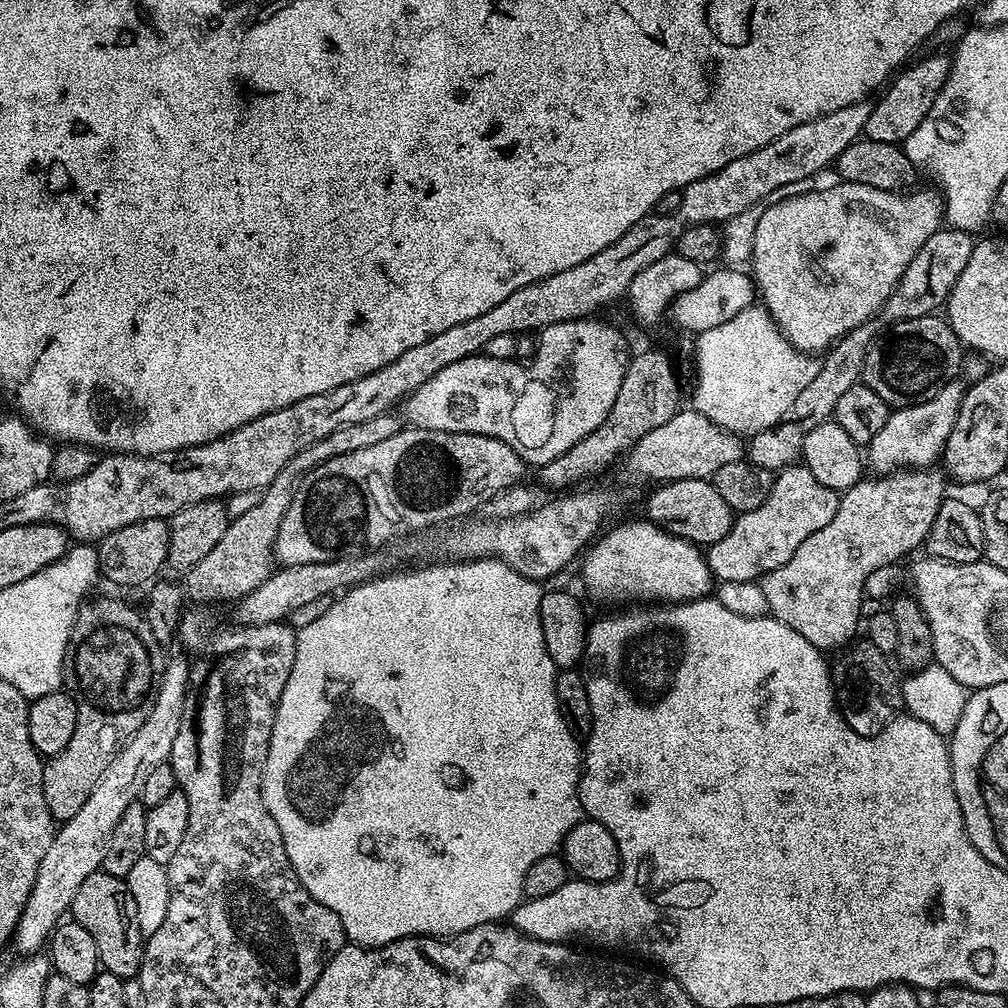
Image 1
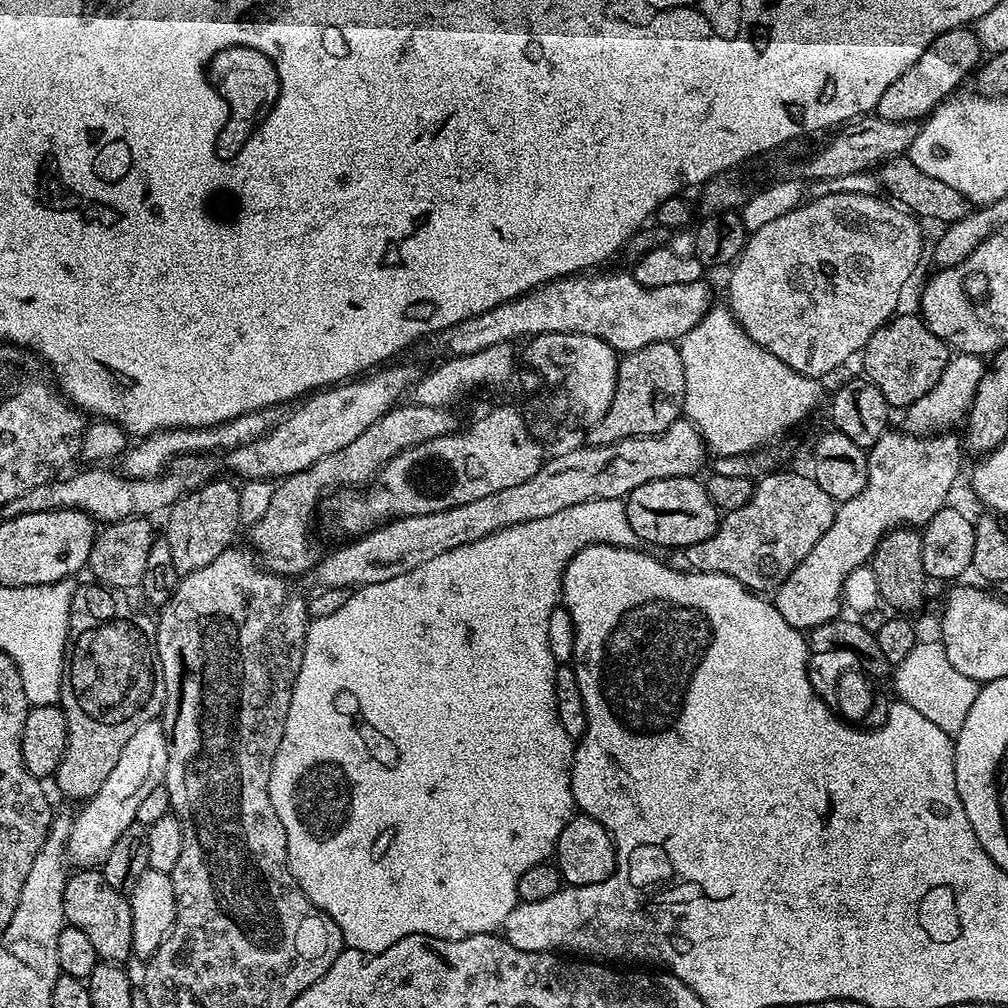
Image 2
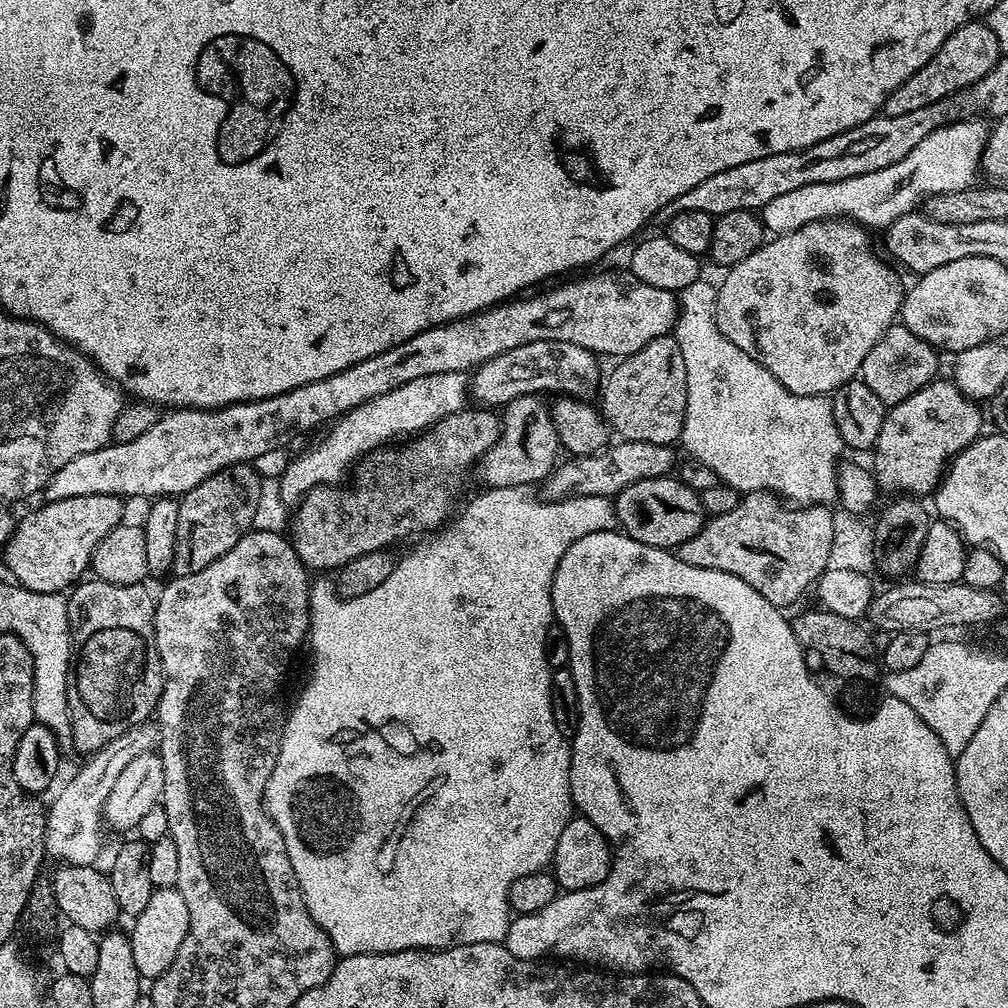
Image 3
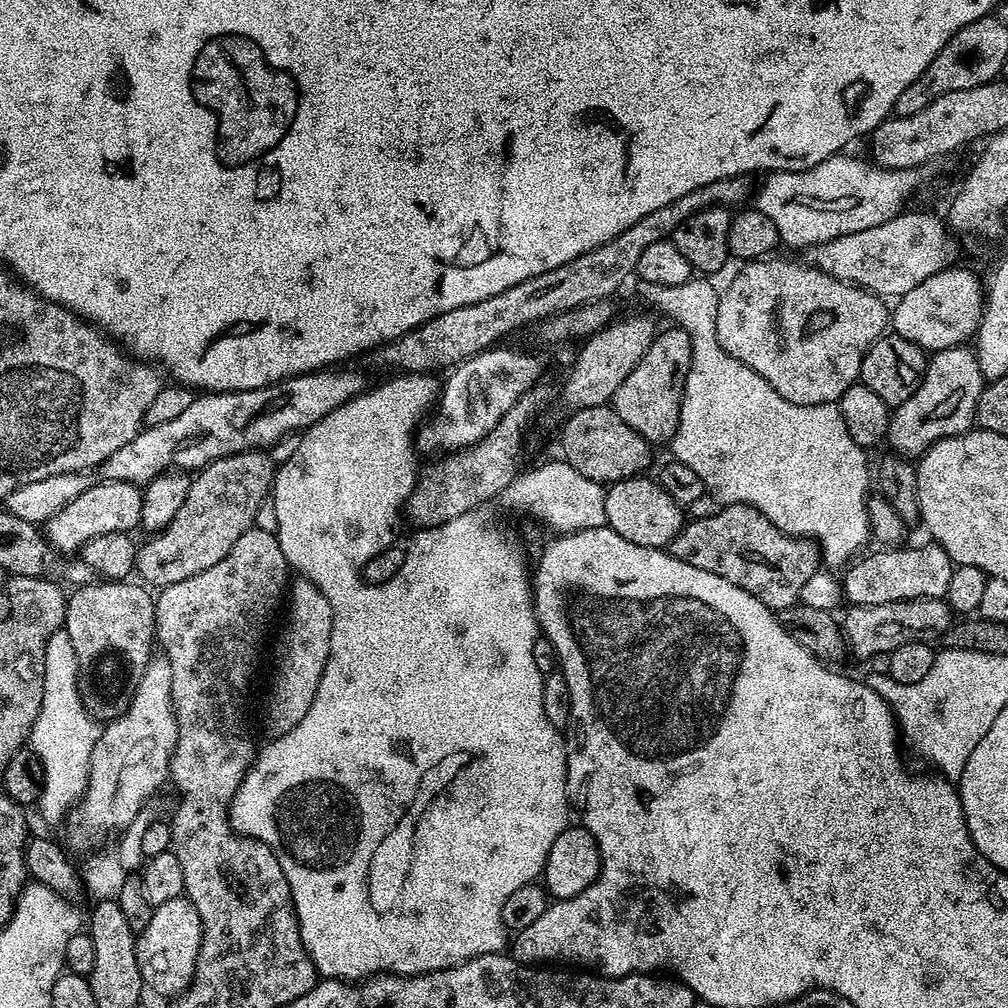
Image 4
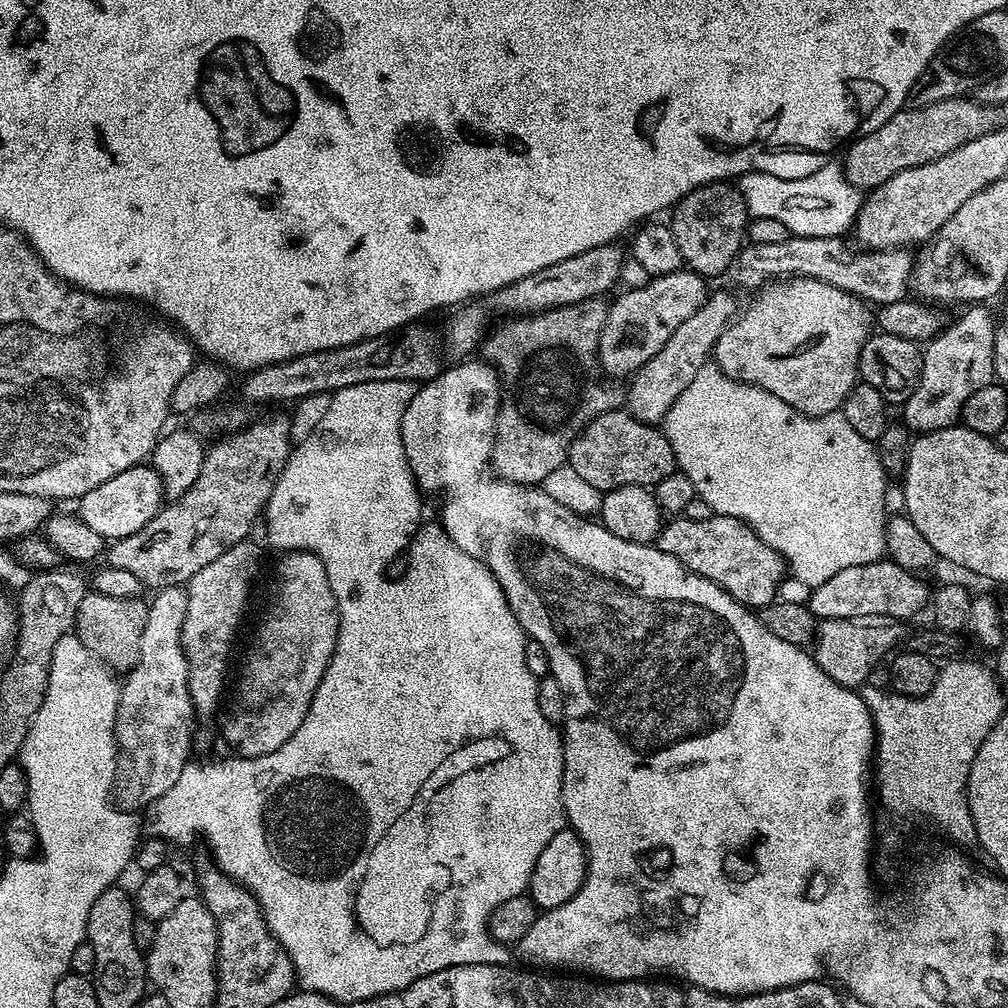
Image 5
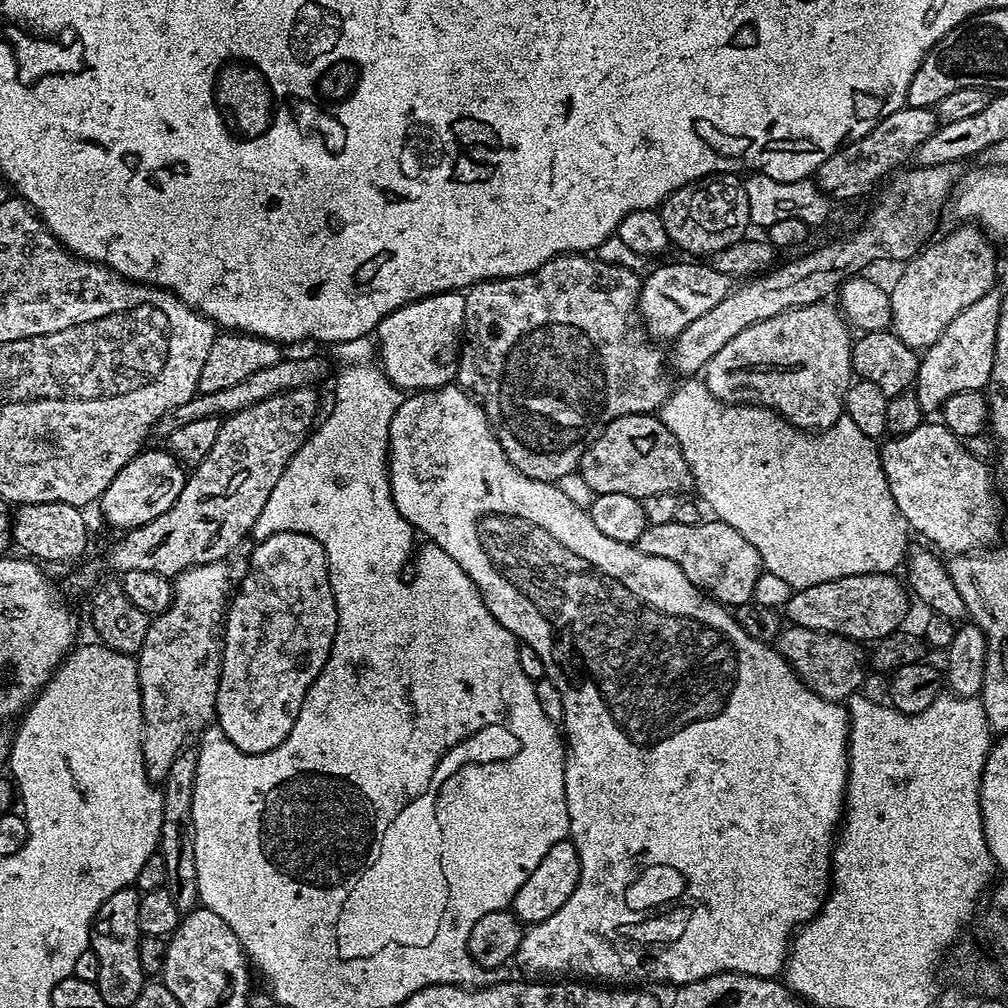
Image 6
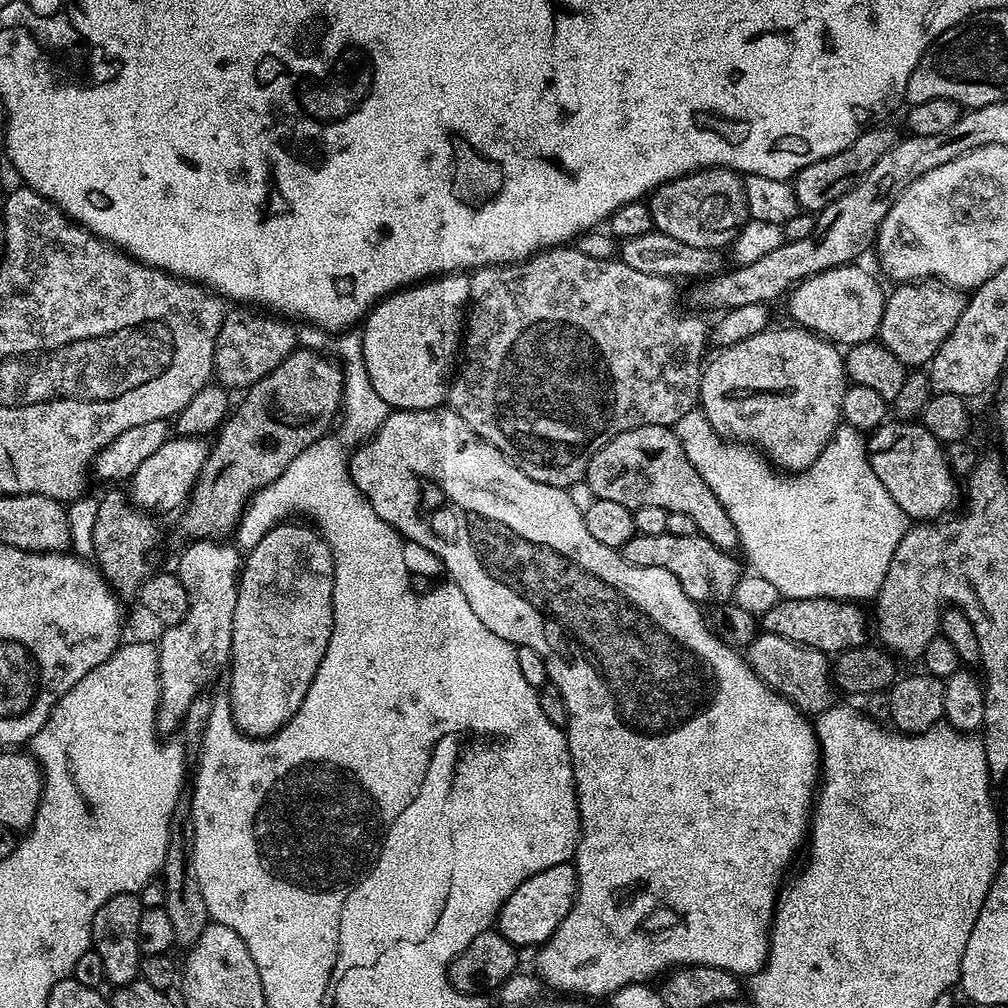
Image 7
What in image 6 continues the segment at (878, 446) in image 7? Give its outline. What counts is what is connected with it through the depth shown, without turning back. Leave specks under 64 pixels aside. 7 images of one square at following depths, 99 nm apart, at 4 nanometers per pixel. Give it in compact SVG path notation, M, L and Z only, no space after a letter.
M925 422L910 430L910 434L885 439L885 444L879 445L882 470L886 474L890 494L894 502L898 502L898 510L902 510L902 518L906 518L909 529L915 535L917 532L925 536L929 540L925 541L933 549L947 554L981 551L985 546L995 545L1000 536L1000 500L992 485L993 469L985 461L974 458L974 454L966 450L964 440L954 435L943 422L935 423Z

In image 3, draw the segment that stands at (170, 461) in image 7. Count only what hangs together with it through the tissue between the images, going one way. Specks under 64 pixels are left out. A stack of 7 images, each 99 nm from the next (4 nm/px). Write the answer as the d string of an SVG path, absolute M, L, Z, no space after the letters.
M86 494L78 498L49 500L41 503L41 508L34 509L29 516L21 515L8 543L2 548L4 564L12 575L9 577L21 588L29 588L32 592L63 593L71 589L89 571L94 546L98 546L98 542L102 542L102 538L106 538L106 534L110 534L110 530L114 530L125 519L124 504L125 501L119 496Z

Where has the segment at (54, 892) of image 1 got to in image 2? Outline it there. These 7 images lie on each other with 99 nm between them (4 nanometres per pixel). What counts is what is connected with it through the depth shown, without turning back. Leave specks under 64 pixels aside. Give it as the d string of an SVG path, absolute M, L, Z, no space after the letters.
M159 719L146 722L146 726L142 726L142 730L134 733L130 742L122 746L122 754L118 754L118 763L114 770L110 770L110 778L106 778L100 789L88 797L81 807L85 808L72 820L66 856L77 869L92 870L103 865L114 842L118 842L128 827L136 823L138 806L142 806L142 801L155 788L163 785L167 761L168 734L165 725Z

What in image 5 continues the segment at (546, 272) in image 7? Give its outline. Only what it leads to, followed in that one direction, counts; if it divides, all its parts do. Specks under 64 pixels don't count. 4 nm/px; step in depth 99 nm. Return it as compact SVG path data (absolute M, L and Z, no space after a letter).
M603 299L583 300L545 312L533 312L531 316L508 318L505 324L498 325L493 332L491 329L485 335L482 341L483 351L516 352L521 348L524 352L536 352L536 372L522 377L513 386L512 393L509 396L507 393L500 401L490 465L491 471L499 479L510 484L543 485L544 479L554 474L554 470L565 467L568 451L579 432L603 412L611 412L621 407L621 389L619 392L612 385L615 383L602 375L600 367L600 335L607 313L608 304Z

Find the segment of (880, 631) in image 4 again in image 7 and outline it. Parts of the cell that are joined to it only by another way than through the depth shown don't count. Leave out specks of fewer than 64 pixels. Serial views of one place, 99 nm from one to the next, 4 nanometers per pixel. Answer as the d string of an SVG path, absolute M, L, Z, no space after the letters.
M761 631L746 648L749 666L774 689L805 714L819 714L834 703L833 685L830 683L830 660L817 648L796 644L790 638L782 638L777 632Z

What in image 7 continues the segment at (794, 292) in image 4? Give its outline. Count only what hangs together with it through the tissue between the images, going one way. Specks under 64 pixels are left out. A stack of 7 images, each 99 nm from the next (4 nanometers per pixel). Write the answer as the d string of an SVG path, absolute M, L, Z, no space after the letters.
M772 326L765 331L754 334L750 338L746 338L742 342L731 344L728 348L717 351L717 356L712 361L709 359L706 367L703 369L700 378L700 398L698 404L706 414L710 426L714 426L718 435L733 442L747 442L763 452L777 469L783 470L788 474L799 474L812 465L818 458L818 454L824 452L826 442L830 442L834 430L840 427L842 423L840 407L842 406L842 398L844 397L846 387L846 373L841 349L833 341L825 340L823 336L818 335L816 332L811 332L803 326L791 327L775 328L775 326Z

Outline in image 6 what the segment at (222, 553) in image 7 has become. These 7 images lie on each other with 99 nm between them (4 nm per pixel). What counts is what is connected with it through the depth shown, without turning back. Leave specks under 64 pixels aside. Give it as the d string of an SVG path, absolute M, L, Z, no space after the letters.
M217 562L215 564L199 564L198 566L194 566L193 568L188 568L185 572L179 572L175 578L174 583L172 585L172 605L168 607L165 612L160 613L159 616L155 617L149 623L148 629L146 630L146 642L142 642L142 646L140 647L140 651L138 653L138 659L136 661L136 665L138 666L138 682L140 683L140 697L142 698L142 714L144 715L144 741L142 742L142 750L144 751L144 765L146 766L146 770L148 771L148 778L153 782L163 782L167 778L167 772L170 770L170 766L173 765L174 760L177 758L180 751L185 748L185 745L189 743L190 738L188 735L191 732L196 732L195 734L203 733L204 729L209 727L213 723L215 714L216 714L216 695L218 694L218 682L220 681L220 650L222 647L222 621L226 615L226 601L230 596L230 588L228 592L228 568L227 563Z

